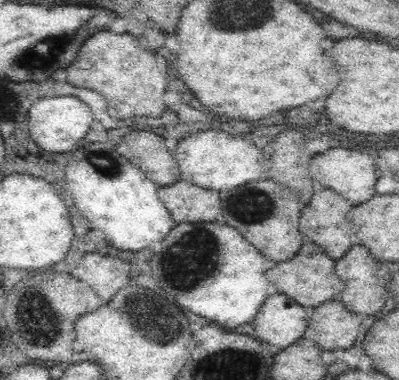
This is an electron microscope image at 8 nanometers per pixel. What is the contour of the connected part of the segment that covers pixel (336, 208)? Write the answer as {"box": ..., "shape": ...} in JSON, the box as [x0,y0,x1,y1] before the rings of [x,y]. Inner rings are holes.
{"box":[299,189,357,261],"shape":[[[332,189],[315,192],[309,203],[303,203],[299,229],[305,239],[321,246],[336,261],[357,241],[346,240],[344,230],[340,230],[354,205]]]}

